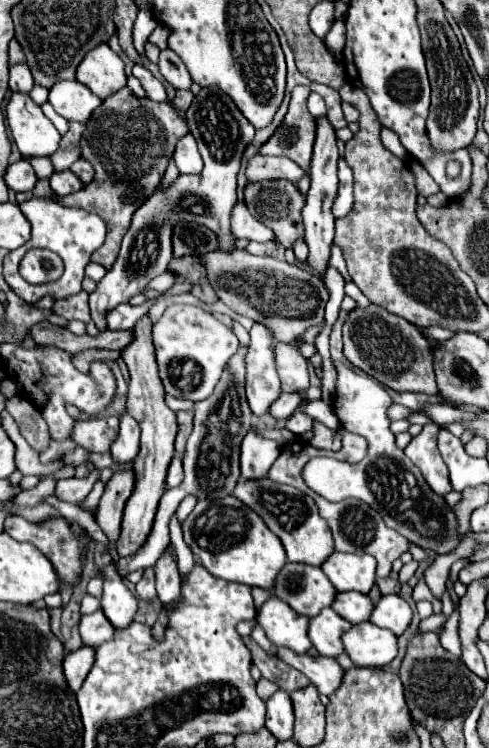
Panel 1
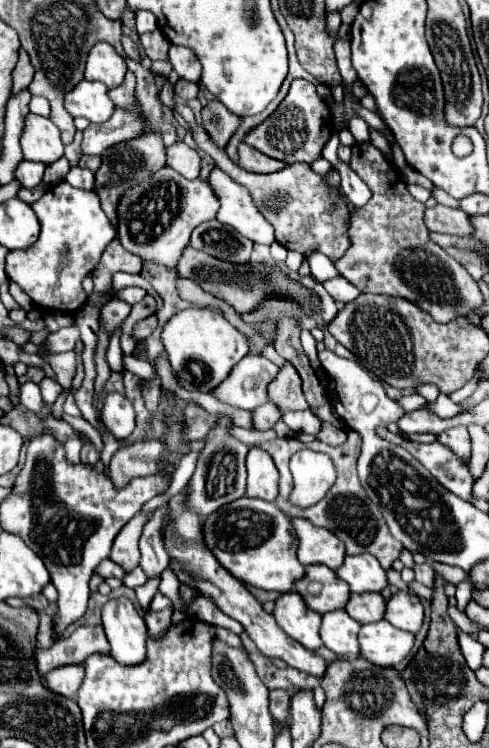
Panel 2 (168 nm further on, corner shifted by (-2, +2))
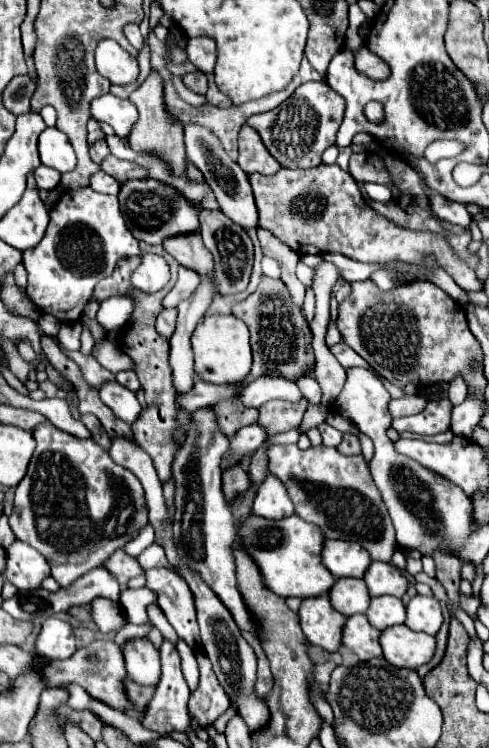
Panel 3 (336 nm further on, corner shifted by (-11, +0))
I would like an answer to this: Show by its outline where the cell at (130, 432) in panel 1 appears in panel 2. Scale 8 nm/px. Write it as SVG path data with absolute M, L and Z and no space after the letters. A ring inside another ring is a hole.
M108 392L102 404L102 422L118 438L126 440L134 430L134 408L132 402L120 392Z

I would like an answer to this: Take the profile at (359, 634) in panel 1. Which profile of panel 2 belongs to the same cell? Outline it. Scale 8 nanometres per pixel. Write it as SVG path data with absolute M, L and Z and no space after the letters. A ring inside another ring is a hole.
M386 620L376 624L364 624L360 630L360 652L376 666L400 664L414 646L414 634L398 630Z

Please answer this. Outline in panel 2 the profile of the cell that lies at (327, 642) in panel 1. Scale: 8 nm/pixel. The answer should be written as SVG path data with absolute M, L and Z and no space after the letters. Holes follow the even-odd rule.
M334 610L324 614L320 636L324 640L324 646L336 652L338 656L342 658L360 656L358 632L360 624L354 618L350 618L346 610Z

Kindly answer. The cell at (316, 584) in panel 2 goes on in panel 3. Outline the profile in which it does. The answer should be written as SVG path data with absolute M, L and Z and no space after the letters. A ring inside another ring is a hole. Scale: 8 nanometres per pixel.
M337 578L329 590L331 606L343 616L365 612L369 600L367 586L363 586L363 580L357 578Z

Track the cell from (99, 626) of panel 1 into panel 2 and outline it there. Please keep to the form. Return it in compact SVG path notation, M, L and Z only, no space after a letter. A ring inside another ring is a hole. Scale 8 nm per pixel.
M80 626L68 638L58 640L52 648L34 648L34 662L40 676L46 672L70 666L84 664L90 654L110 654L110 644L106 640L102 626Z

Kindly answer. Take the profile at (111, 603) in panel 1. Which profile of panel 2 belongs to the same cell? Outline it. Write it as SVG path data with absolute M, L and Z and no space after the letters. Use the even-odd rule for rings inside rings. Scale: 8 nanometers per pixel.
M128 598L110 600L102 610L102 624L116 662L134 666L146 660L146 624Z

